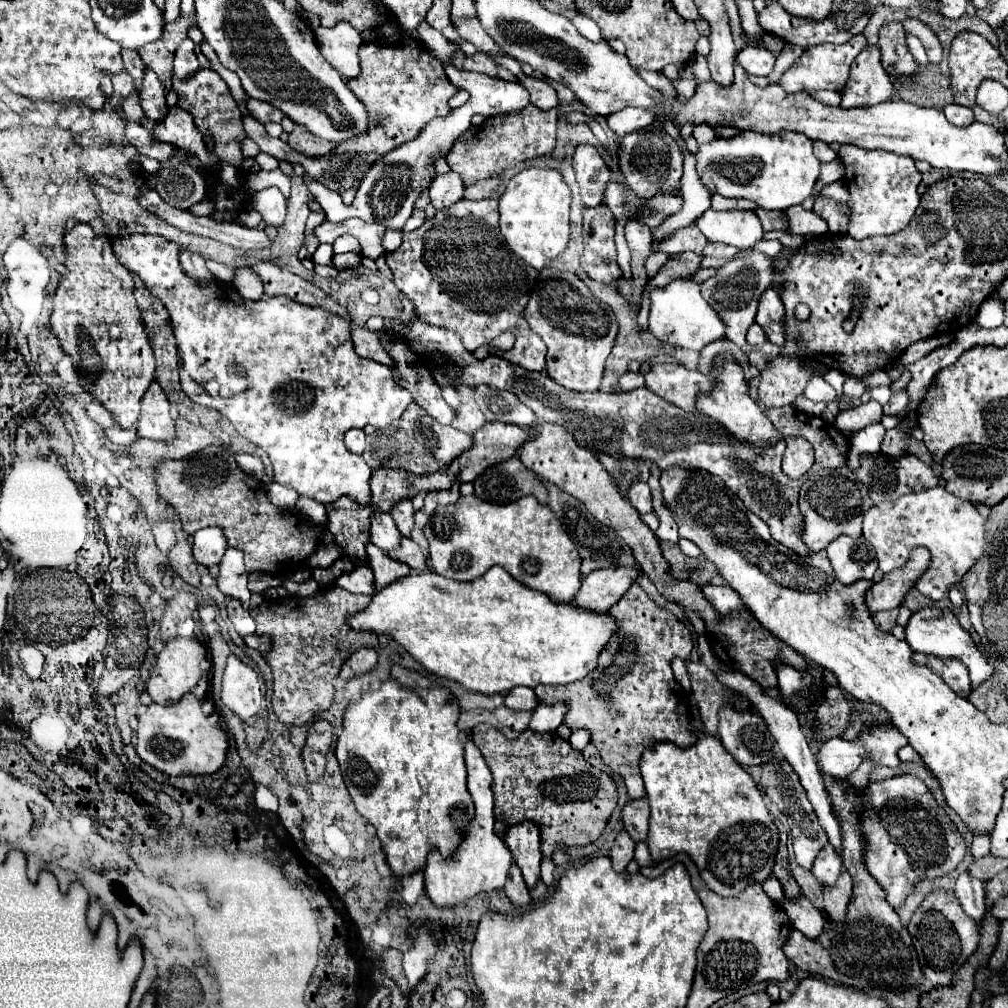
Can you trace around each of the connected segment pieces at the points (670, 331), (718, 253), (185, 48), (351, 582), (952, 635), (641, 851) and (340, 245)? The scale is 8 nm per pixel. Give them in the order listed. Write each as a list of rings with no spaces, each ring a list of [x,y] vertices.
[[[675,280],[663,288],[653,288],[649,292],[649,332],[671,346],[681,346],[687,350],[703,350],[709,342],[725,336],[725,324],[717,318],[715,310],[701,298],[699,284],[689,280]]]
[[[707,242],[703,256],[713,256],[713,258],[731,258],[735,256],[735,248],[729,244],[715,244],[715,242]]]
[[[185,40],[181,42],[181,46],[175,52],[175,78],[185,80],[189,76],[193,76],[199,70],[199,62],[195,56],[195,42],[193,40]]]
[[[355,566],[355,570],[343,574],[335,582],[337,586],[349,590],[349,592],[361,592],[361,594],[375,594],[375,582],[373,582],[373,570],[369,566]]]
[[[933,606],[933,608],[923,608],[923,610],[915,612],[909,620],[909,628],[905,628],[905,634],[909,638],[909,646],[911,646],[913,652],[923,652],[923,654],[937,656],[937,658],[957,658],[957,660],[961,660],[969,668],[973,688],[977,688],[979,684],[983,684],[985,680],[989,680],[995,674],[995,666],[989,664],[989,660],[977,648],[971,634],[961,628],[961,624],[957,622],[957,618],[951,610],[941,610],[941,608]]]
[[[639,842],[636,845],[634,852],[634,860],[640,865],[641,868],[652,867],[654,864],[651,860],[648,846],[645,842]]]
[[[343,234],[341,238],[337,238],[337,242],[335,242],[333,246],[335,246],[335,254],[351,252],[351,250],[361,250],[357,238],[353,238],[353,236],[349,236],[349,234]]]

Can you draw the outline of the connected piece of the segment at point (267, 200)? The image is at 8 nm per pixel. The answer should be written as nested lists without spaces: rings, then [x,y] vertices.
[[[265,188],[249,194],[249,206],[255,208],[267,226],[281,228],[287,212],[287,200],[279,192],[279,188]]]

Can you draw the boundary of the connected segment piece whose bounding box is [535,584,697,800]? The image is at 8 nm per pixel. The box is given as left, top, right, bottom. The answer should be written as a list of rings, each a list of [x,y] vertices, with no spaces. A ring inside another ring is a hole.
[[[633,584],[627,594],[609,610],[617,622],[619,632],[613,642],[601,652],[597,670],[581,682],[565,686],[537,686],[535,694],[543,704],[567,702],[569,712],[565,724],[571,730],[591,730],[591,742],[597,746],[603,762],[625,780],[631,798],[645,796],[639,760],[645,748],[653,742],[673,742],[687,748],[697,740],[691,732],[691,704],[687,692],[675,682],[671,658],[687,658],[693,642],[689,628],[671,612],[659,608],[639,584]]]

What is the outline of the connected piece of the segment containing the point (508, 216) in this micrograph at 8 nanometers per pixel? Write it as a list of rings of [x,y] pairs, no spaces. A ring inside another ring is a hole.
[[[523,168],[509,182],[499,198],[501,234],[509,248],[521,256],[535,270],[543,270],[555,260],[569,242],[569,206],[571,188],[565,184],[563,174],[553,168]]]

